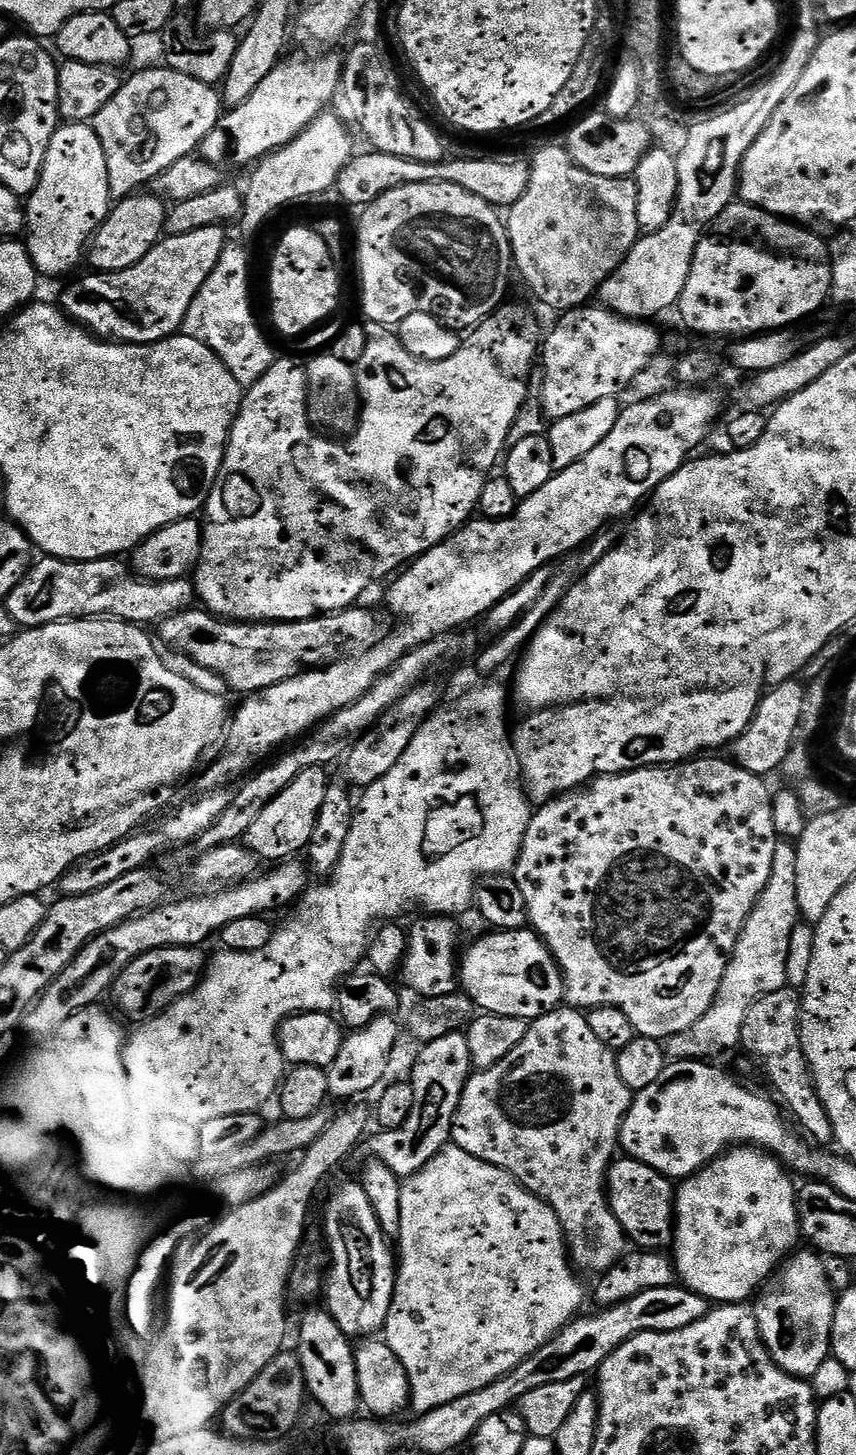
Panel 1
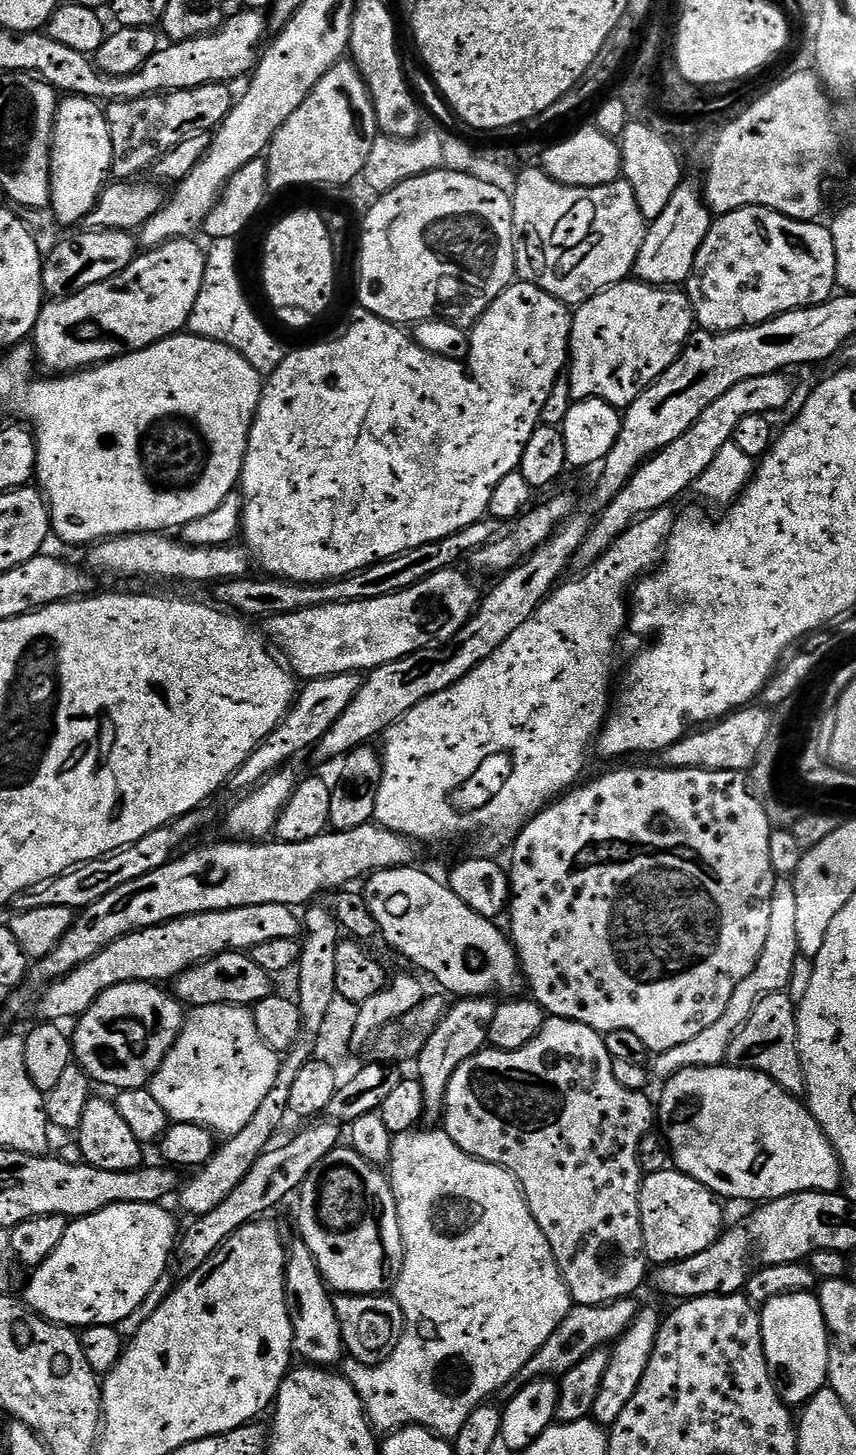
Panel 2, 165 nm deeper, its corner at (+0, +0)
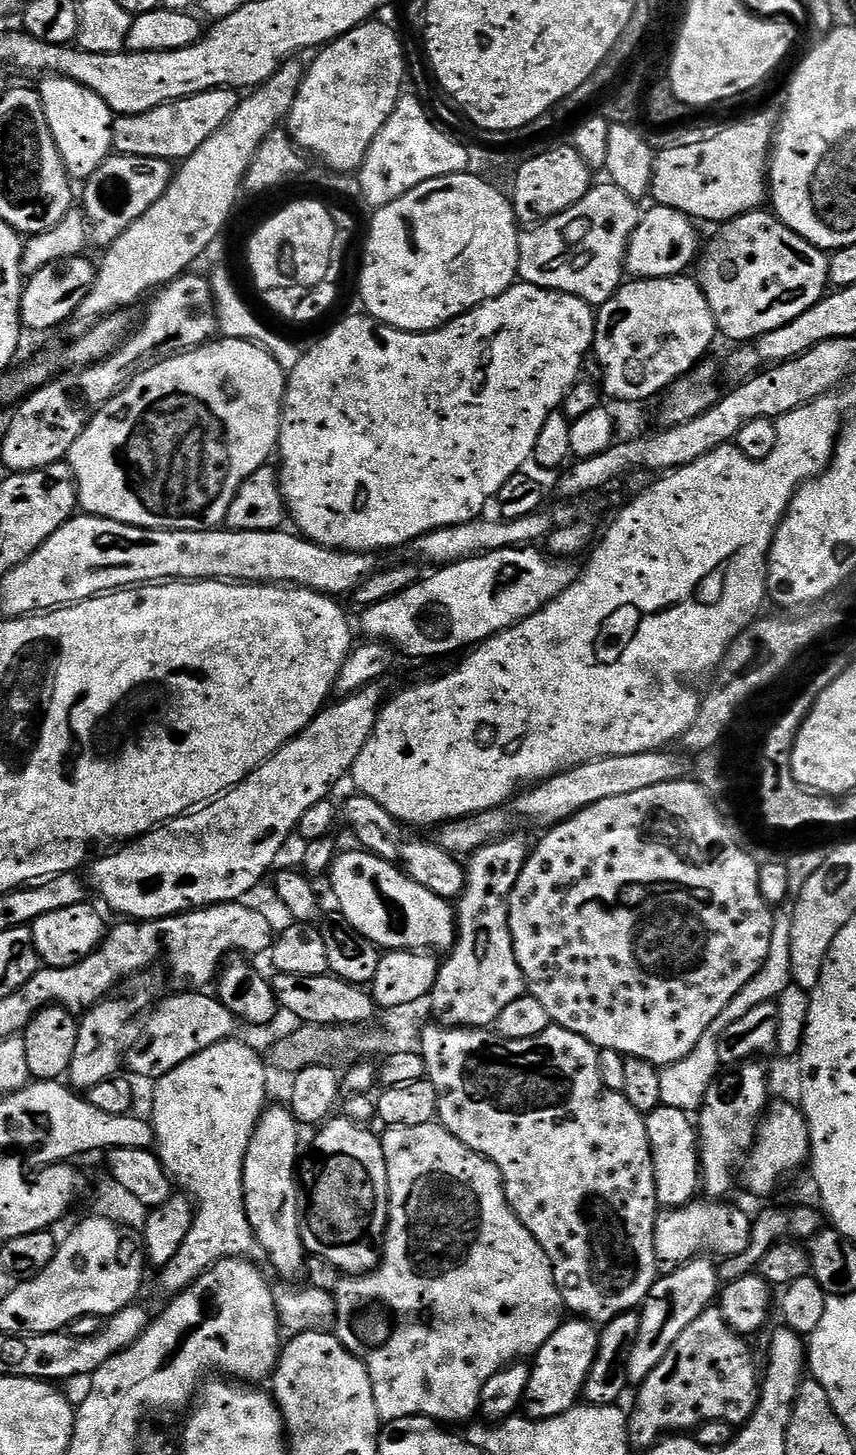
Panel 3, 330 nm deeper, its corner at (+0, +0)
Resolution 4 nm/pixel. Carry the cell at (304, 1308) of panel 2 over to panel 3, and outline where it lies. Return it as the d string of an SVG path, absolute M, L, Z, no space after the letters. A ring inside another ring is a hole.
M265 1107L260 1113L260 1122L256 1125L254 1134L250 1138L250 1146L246 1150L244 1159L244 1205L246 1206L246 1218L250 1218L250 1226L256 1235L256 1241L260 1243L260 1251L272 1263L279 1279L284 1282L292 1282L296 1275L303 1273L306 1268L306 1253L302 1242L302 1230L300 1229L300 1213L302 1211L302 1189L298 1183L298 1157L300 1152L301 1125L292 1113L291 1107L272 1108Z

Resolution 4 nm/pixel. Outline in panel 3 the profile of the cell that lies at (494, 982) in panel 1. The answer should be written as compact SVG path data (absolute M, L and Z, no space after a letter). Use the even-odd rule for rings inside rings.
M355 850L341 851L333 860L330 869L332 876L332 892L336 895L335 907L370 942L374 942L381 950L431 950L436 954L444 954L456 941L456 913L449 901L438 894L426 890L426 886L418 886L395 864L386 862L381 856L373 856L371 852Z

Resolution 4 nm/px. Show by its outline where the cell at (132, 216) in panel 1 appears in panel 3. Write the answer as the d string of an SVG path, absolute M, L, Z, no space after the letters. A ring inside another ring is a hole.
M87 255L62 258L42 266L33 276L27 277L22 302L20 303L20 322L25 329L32 332L48 332L59 326L63 320L73 319L80 303L90 294L96 281L97 265L87 260Z

